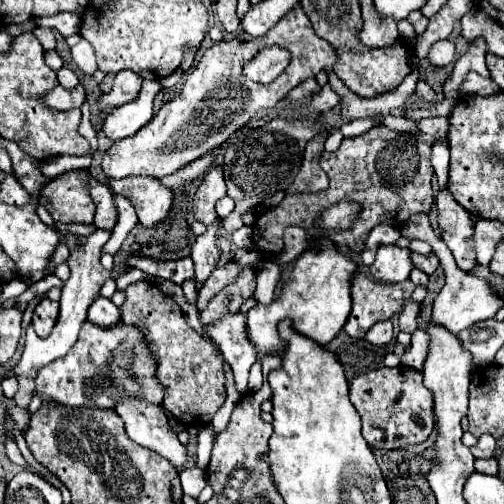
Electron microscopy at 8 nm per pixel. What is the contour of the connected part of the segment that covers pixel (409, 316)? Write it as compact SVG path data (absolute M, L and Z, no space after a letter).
M408 299L406 305L404 305L404 309L402 309L402 313L400 313L400 317L398 317L398 321L400 321L400 329L402 329L402 331L412 333L412 331L416 329L418 311L420 311L420 303Z

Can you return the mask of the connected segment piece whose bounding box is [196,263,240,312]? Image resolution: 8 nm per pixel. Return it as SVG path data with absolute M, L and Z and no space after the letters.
M228 263L216 268L205 281L205 286L200 290L198 305L196 305L198 311L203 311L206 308L208 301L210 301L210 299L212 299L228 281L234 281L238 273L240 273L240 267L234 265L234 263Z

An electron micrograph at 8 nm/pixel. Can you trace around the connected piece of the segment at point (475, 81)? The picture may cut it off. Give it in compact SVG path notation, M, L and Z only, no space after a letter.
M468 73L458 89L458 95L460 97L462 95L482 95L484 97L484 95L492 95L498 91L500 91L500 87L492 79L484 79L478 73Z

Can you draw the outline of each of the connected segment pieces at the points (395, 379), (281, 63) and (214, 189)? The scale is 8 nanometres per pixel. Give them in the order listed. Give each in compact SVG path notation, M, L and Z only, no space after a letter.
M398 365L394 369L384 367L376 369L364 375L358 375L350 383L350 401L356 407L356 411L362 417L362 435L372 447L384 447L384 449L394 449L394 447L410 447L426 441L430 433L434 431L434 393L426 389L422 373L416 373L416 369L408 369L404 365Z
M270 45L244 65L244 75L256 83L266 85L274 81L288 67L288 63L290 63L290 51L280 45Z
M222 165L212 167L212 171L204 177L204 181L200 183L200 187L196 189L194 197L192 197L192 205L194 205L194 217L204 223L210 225L218 215L216 215L216 201L220 197L226 195L226 183L224 183L224 173L222 173Z

